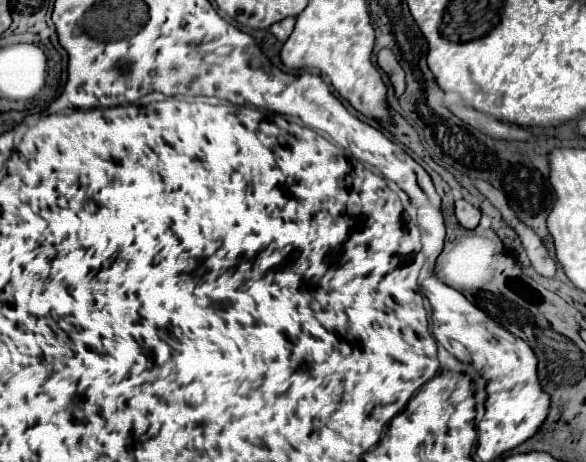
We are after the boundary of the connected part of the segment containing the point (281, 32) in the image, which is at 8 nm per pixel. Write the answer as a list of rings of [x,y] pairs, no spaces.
[[[287,17],[287,19],[279,21],[279,23],[275,23],[275,25],[271,27],[271,33],[273,33],[281,43],[285,43],[285,41],[289,39],[289,35],[293,33],[293,27],[295,27],[295,17]]]

